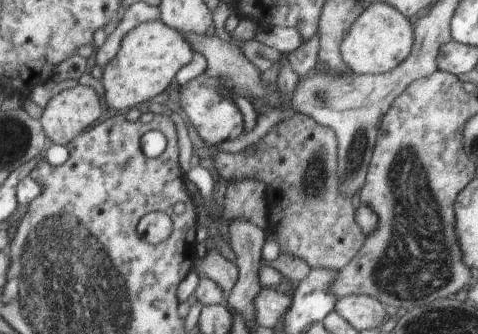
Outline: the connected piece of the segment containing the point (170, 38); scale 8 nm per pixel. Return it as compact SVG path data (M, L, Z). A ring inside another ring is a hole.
M160 20L146 22L131 29L120 42L120 49L103 67L105 101L113 111L127 111L139 103L150 101L163 93L177 71L193 57L192 47L181 32L164 25Z

